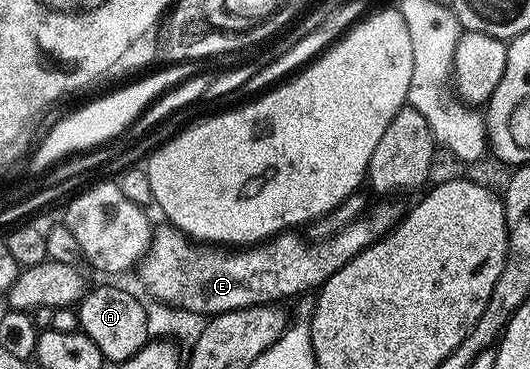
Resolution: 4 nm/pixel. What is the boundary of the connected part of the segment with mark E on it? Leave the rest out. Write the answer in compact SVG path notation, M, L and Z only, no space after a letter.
M379 201L379 203L370 208L362 217L353 220L347 227L342 228L335 235L330 237L320 238L318 241L320 243L315 243L310 247L301 236L295 235L299 233L280 233L264 242L257 243L254 245L244 246L242 249L228 249L223 245L208 245L202 241L196 241L186 235L183 232L177 230L175 227L170 225L162 225L163 227L156 226L154 228L151 237L151 247L144 253L141 262L138 264L137 272L139 271L139 279L143 282L143 287L152 296L150 297L156 303L164 303L171 307L177 307L181 310L192 311L195 314L199 314L204 317L210 317L213 315L220 315L226 311L232 311L233 309L241 309L242 307L252 307L253 305L261 305L262 303L279 303L280 301L287 301L290 295L299 295L302 291L307 291L312 287L312 289L318 289L323 286L329 277L333 277L333 273L337 273L337 269L341 269L346 263L353 257L357 257L357 253L361 253L369 245L373 245L378 239L383 238L384 235L388 234L394 228L395 224L399 222L401 218L401 210L395 203L385 203L389 201Z

